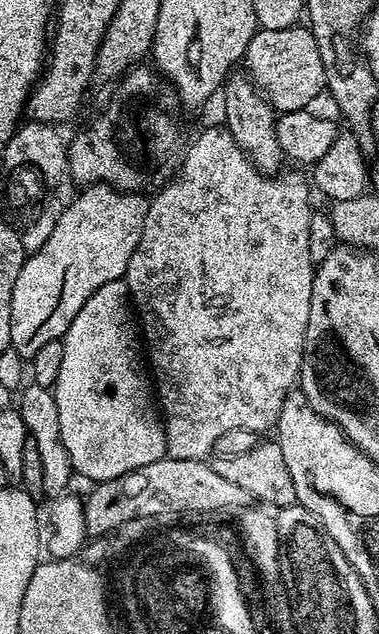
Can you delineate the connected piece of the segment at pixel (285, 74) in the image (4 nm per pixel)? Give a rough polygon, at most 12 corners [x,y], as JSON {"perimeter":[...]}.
{"perimeter":[[309,27],[255,32],[245,71],[275,113],[326,87]]}

